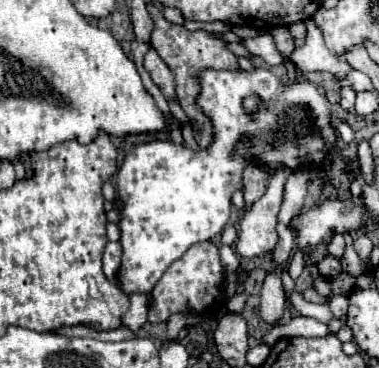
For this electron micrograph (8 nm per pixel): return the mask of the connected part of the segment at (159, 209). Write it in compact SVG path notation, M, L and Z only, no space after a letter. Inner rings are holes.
M256 68L254 72L246 70L204 70L200 74L202 92L198 96L198 104L204 114L208 114L214 122L216 140L210 150L192 152L190 148L178 146L174 142L148 142L134 146L124 164L118 170L118 194L122 200L122 220L120 226L120 244L124 248L122 268L118 274L118 284L126 294L144 294L150 292L156 282L162 278L164 270L178 260L192 244L214 238L222 232L230 216L230 198L236 190L242 188L242 170L248 158L256 158L260 164L276 170L276 166L284 164L286 168L296 168L300 164L312 164L314 168L322 168L322 162L328 150L336 144L336 132L330 126L332 112L330 102L320 90L310 82L298 82L292 86L282 84L270 70ZM250 94L258 94L262 98L260 108L254 114L246 114L242 110L242 100ZM246 136L248 140L240 146L238 140Z

